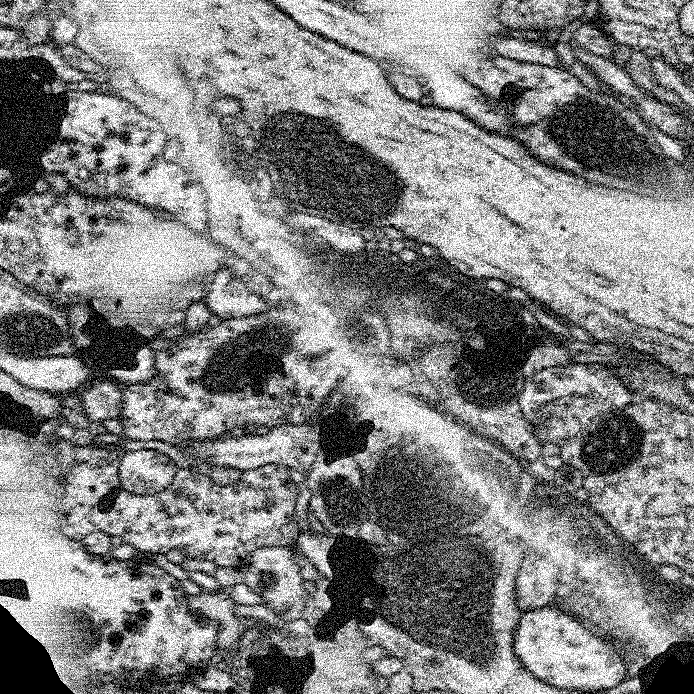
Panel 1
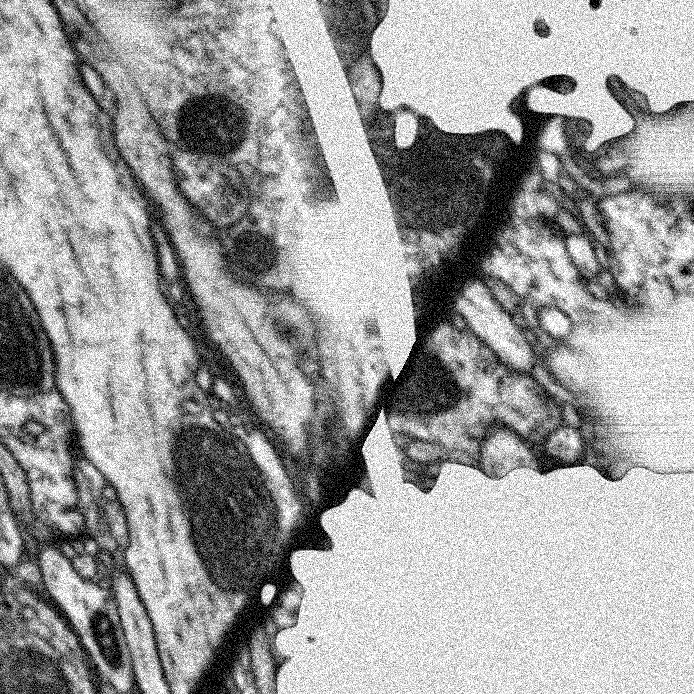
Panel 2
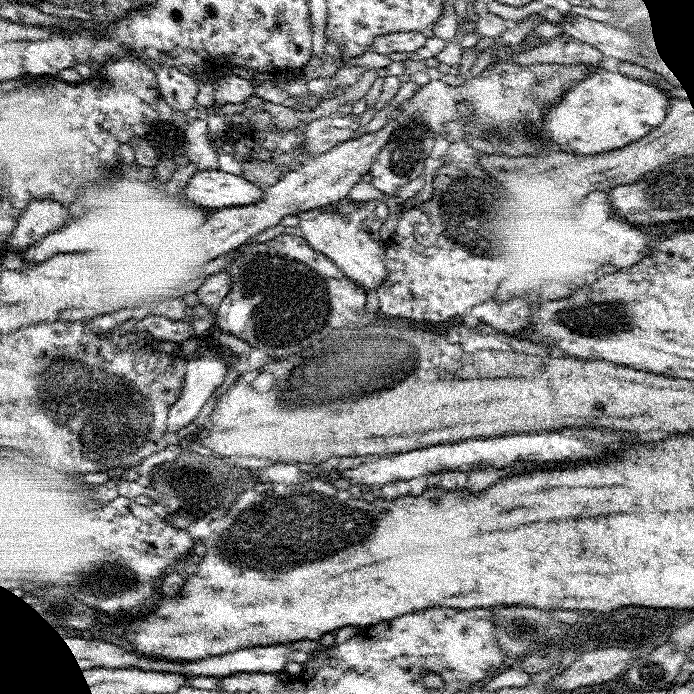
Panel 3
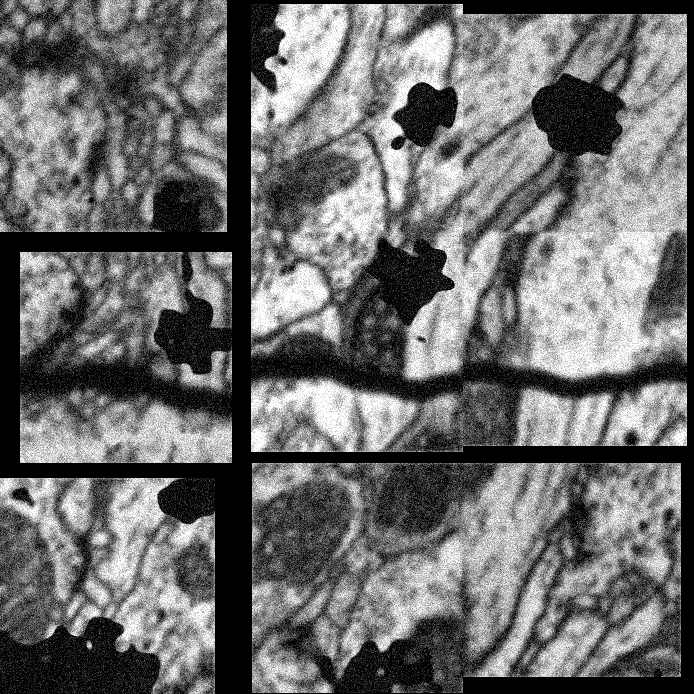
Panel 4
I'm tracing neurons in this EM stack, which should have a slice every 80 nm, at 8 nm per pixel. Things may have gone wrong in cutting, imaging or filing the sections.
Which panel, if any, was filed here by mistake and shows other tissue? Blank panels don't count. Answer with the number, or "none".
none

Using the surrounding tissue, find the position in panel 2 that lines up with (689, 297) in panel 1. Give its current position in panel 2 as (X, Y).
(56, 167)

